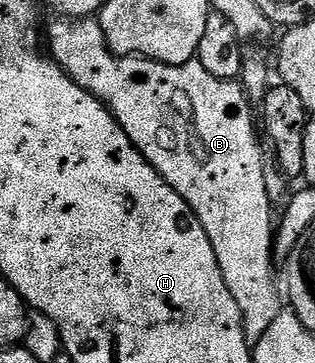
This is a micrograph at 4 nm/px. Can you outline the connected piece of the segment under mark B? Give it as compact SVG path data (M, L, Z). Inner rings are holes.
M93 16L84 17L81 19L58 19L62 21L58 21L54 26L50 29L50 49L48 48L49 56L53 57L54 62L57 63L61 69L71 77L71 79L77 83L80 87L84 87L84 91L88 91L94 96L96 99L100 99L105 105L107 105L110 109L110 114L115 117L116 120L120 123L120 127L122 130L128 135L128 139L132 139L132 143L135 147L140 151L140 155L144 155L144 159L148 163L152 163L152 167L156 167L156 171L160 176L168 182L170 186L180 195L180 199L184 199L184 203L188 203L188 207L192 207L192 211L196 215L196 219L200 219L200 223L204 227L204 231L208 235L208 239L212 243L212 251L216 251L216 259L220 263L220 271L224 275L224 283L228 283L228 291L232 291L232 297L236 299L236 303L240 307L240 315L242 316L242 322L244 323L244 331L246 332L246 342L253 347L256 342L260 339L260 335L264 335L264 331L268 331L268 327L271 323L276 319L276 315L280 312L283 312L284 309L284 301L282 305L282 301L278 298L278 285L274 282L274 261L276 262L276 254L272 248L274 243L274 235L275 230L272 228L272 221L270 225L270 208L272 208L272 202L270 200L270 196L268 195L268 191L266 190L266 166L267 162L265 160L262 161L262 149L258 146L258 133L254 130L254 117L256 121L256 113L254 113L250 108L252 108L252 102L249 97L247 97L246 93L243 91L241 84L237 80L225 81L224 79L220 79L216 75L212 75L212 71L208 71L203 67L201 63L197 59L189 61L188 63L184 63L183 65L165 65L164 63L160 63L159 61L150 61L147 57L119 57L118 54L113 53L113 51L108 47L108 43L106 42L106 36L104 35L104 31L102 30L102 22L101 20L95 19Z

